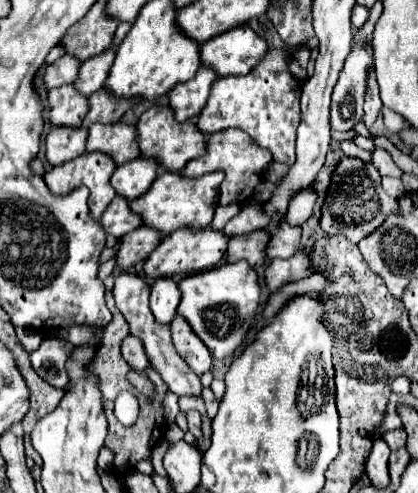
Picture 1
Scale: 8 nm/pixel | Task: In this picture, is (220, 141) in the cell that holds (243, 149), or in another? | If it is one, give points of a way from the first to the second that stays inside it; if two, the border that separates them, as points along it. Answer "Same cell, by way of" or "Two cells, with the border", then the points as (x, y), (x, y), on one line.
Same cell, by way of (232, 147)

